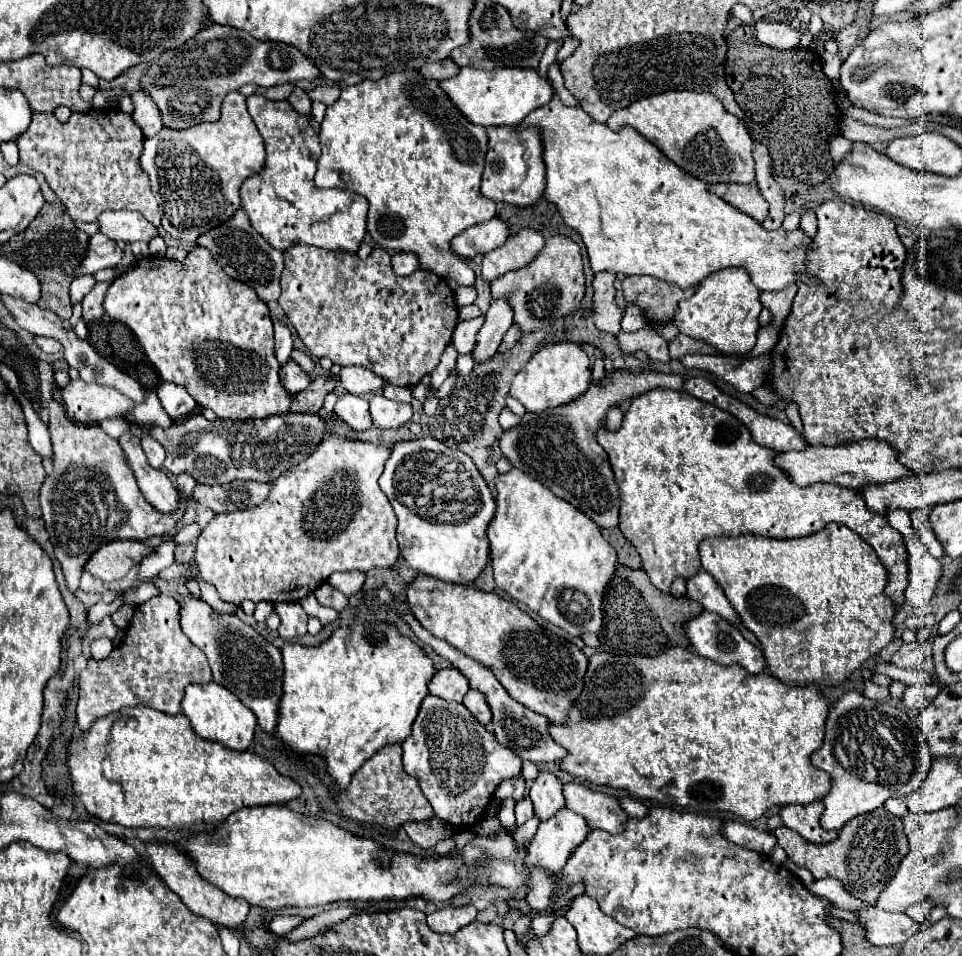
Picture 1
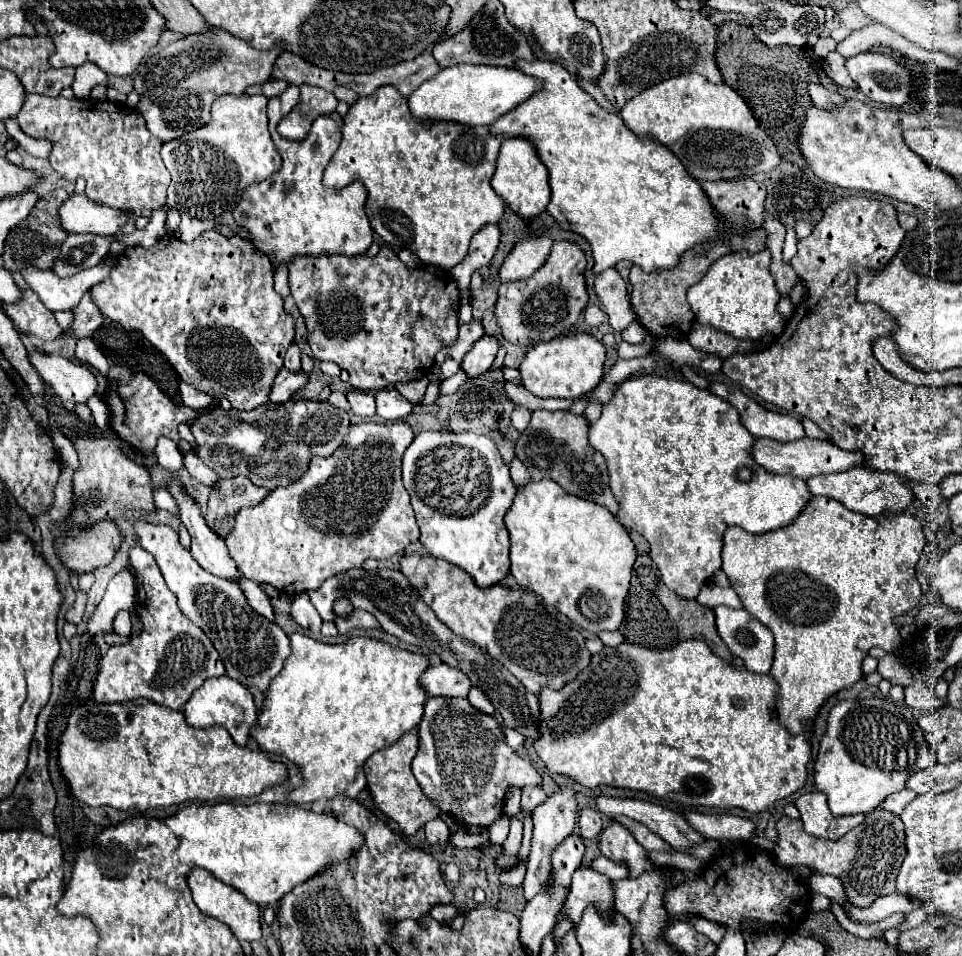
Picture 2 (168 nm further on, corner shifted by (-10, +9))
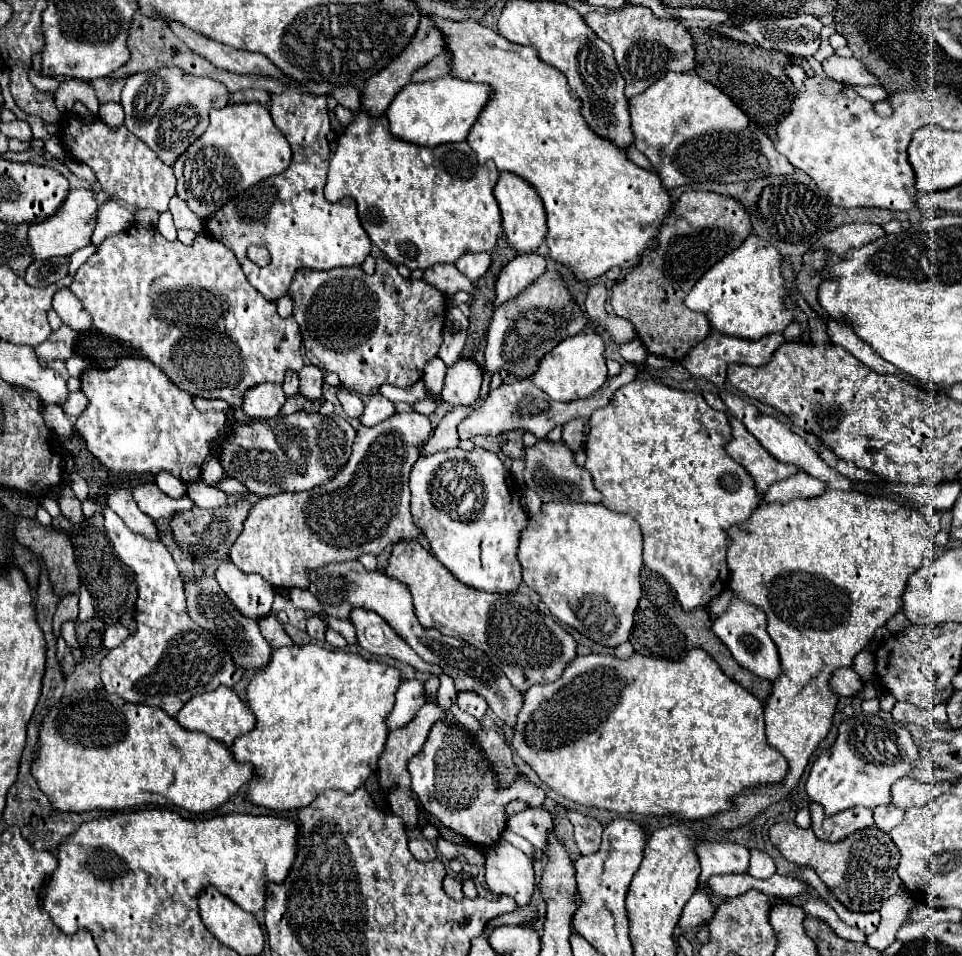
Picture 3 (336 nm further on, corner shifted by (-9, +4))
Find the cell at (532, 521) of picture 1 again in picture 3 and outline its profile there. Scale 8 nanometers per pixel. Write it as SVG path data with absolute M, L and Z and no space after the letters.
M545 503L541 513L529 517L519 545L523 581L541 595L547 609L565 625L605 647L617 647L629 639L633 615L641 599L643 535L631 515L609 511L601 503Z

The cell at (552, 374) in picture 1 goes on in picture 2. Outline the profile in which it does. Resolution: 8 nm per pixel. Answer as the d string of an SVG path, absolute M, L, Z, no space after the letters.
M576 334L576 336L558 336L550 342L540 342L532 346L520 364L520 374L524 380L524 388L528 392L540 396L540 398L578 398L582 394L592 392L600 378L602 378L602 366L606 360L606 350L600 340L588 334Z

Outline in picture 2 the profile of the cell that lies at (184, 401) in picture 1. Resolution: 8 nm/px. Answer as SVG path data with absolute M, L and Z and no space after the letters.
M186 382L180 384L180 394L182 394L182 402L184 402L188 408L192 408L192 410L204 410L204 408L212 406L212 402L214 402L212 396L208 396L208 394L196 390L196 388L192 388L192 386L186 384Z

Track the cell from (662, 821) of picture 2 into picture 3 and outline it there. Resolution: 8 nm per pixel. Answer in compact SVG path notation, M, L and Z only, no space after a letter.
M703 841L697 847L701 861L699 881L707 881L711 875L731 875L745 873L749 867L749 851L737 843L715 843Z

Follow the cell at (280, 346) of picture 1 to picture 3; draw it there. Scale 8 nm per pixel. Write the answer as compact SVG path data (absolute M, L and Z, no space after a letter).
M287 373L287 379L283 383L283 391L285 391L285 397L295 397L299 393L297 373Z

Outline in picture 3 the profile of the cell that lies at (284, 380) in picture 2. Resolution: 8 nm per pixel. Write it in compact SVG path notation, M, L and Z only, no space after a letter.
M261 383L251 389L247 389L247 395L243 397L241 411L257 421L265 421L267 417L275 417L285 403L285 395L281 385L273 383Z

